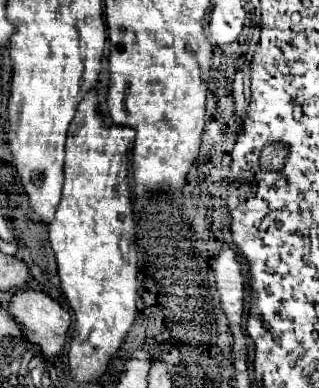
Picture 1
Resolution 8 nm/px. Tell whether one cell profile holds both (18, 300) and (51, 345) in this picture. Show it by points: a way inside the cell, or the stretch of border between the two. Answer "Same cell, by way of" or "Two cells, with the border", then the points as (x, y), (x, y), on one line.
Same cell, by way of (33, 322)

